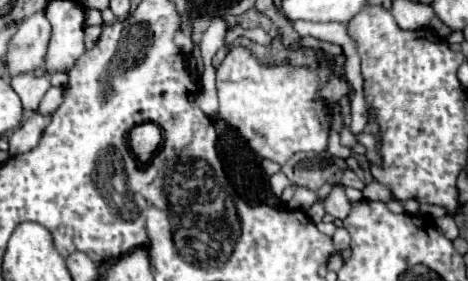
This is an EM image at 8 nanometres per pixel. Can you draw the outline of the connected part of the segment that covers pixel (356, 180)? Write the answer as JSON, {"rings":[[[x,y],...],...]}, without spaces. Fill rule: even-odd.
{"rings":[[[345,170],[345,172],[343,172],[343,176],[341,176],[341,184],[343,184],[343,186],[353,186],[353,188],[359,188],[359,190],[365,188],[363,182],[361,182],[361,178],[359,178],[353,170]]]}

